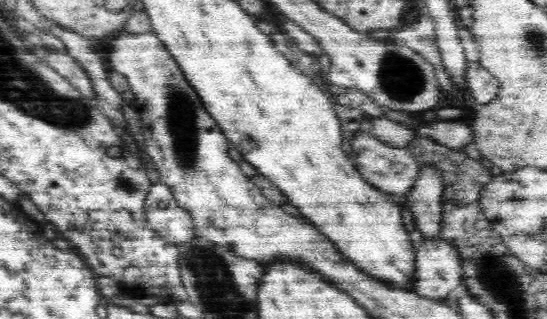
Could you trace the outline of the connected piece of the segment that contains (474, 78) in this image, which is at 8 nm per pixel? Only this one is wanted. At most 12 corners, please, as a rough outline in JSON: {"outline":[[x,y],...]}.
{"outline":[[467,61],[464,76],[470,100],[488,104],[498,79],[479,62]]}

